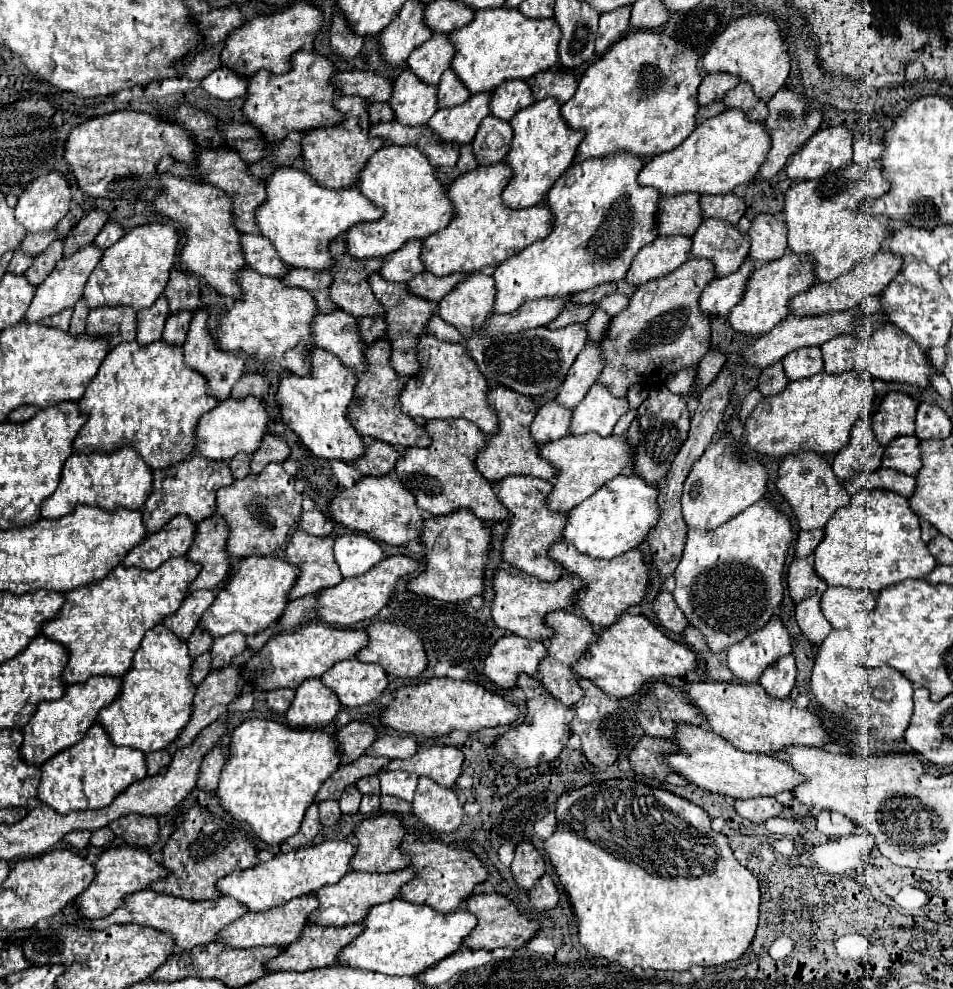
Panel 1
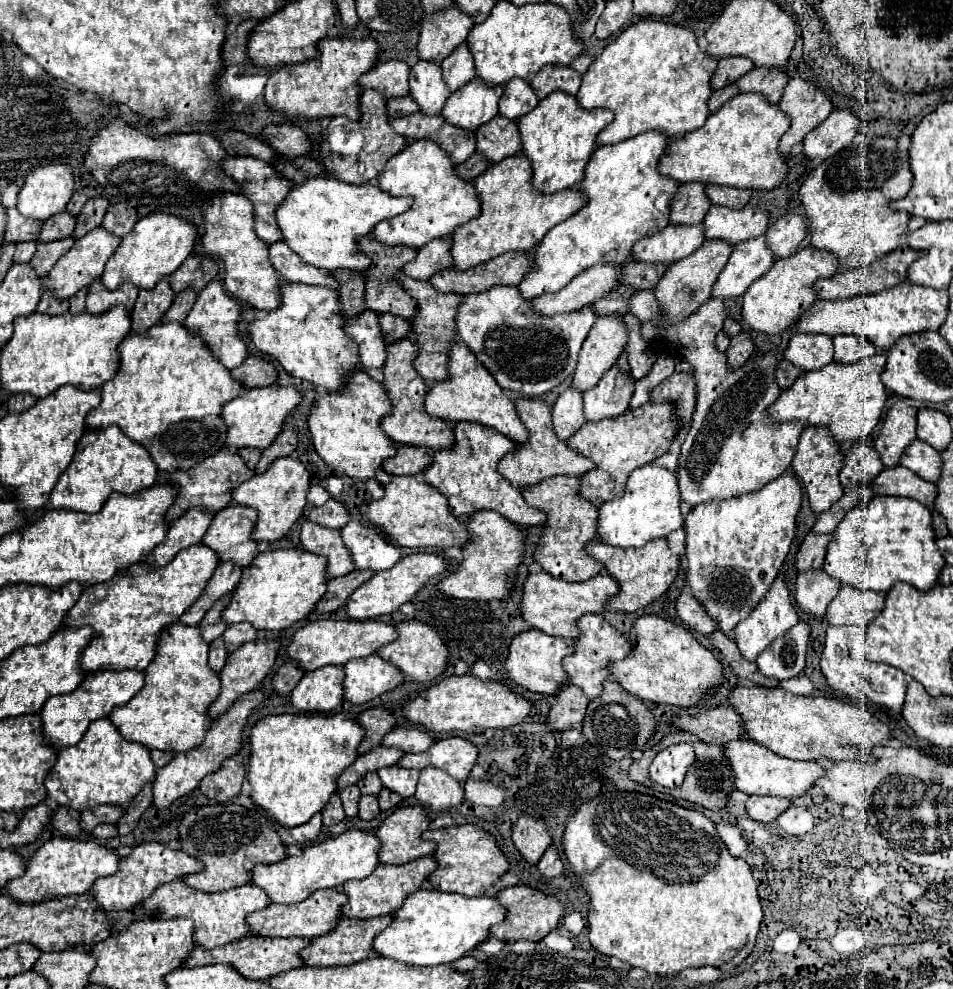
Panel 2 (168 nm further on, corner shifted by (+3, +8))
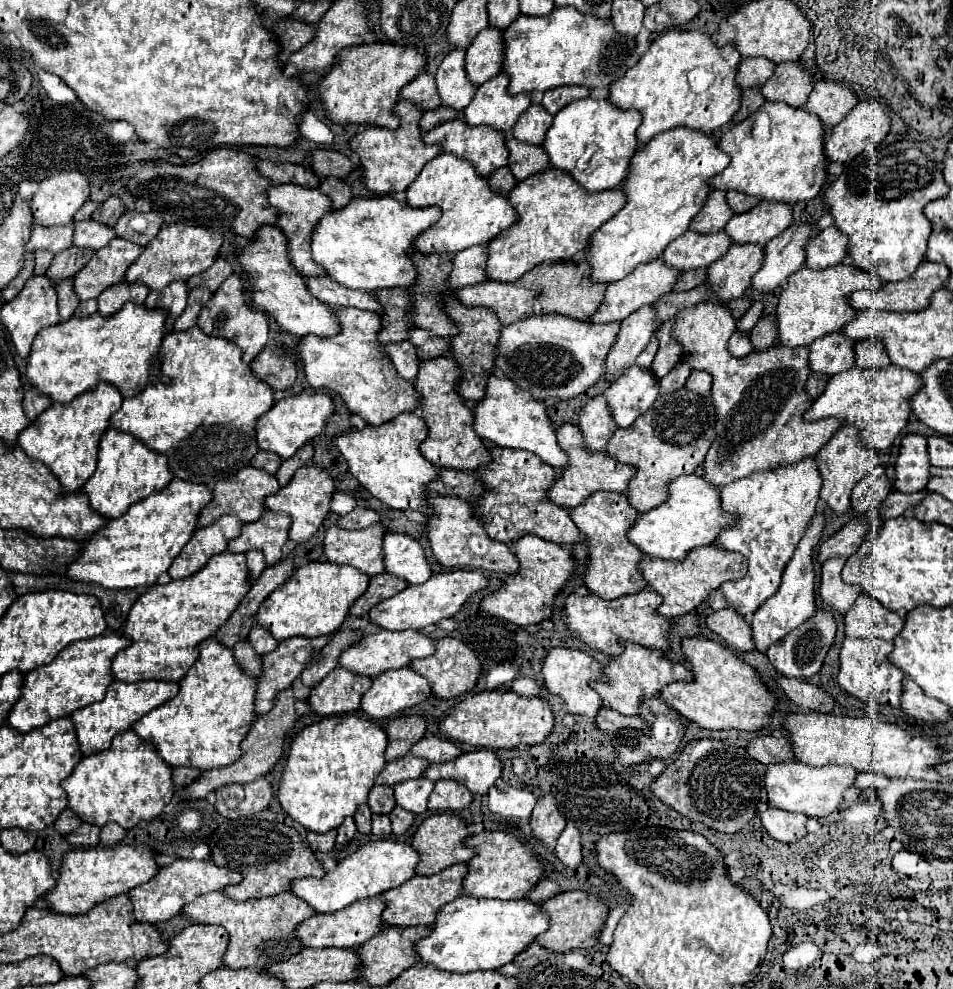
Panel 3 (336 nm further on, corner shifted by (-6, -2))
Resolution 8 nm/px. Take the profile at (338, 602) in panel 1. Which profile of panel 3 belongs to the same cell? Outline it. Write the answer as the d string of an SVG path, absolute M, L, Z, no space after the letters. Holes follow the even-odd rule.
M451 570L451 572L437 572L423 584L409 584L399 594L381 600L377 606L369 610L369 620L379 624L385 630L419 630L429 624L435 624L441 618L449 618L461 610L463 602L477 590L487 586L487 578L481 572L473 570Z

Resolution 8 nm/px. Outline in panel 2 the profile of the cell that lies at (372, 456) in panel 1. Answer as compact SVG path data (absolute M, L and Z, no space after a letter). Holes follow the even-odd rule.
M402 446L398 448L396 456L384 462L384 472L394 476L416 476L424 472L424 466L432 462L432 452L428 448L416 446Z

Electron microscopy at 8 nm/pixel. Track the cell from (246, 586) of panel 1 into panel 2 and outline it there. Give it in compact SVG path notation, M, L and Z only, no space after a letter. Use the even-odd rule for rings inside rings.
M302 548L294 550L270 550L258 554L252 566L244 572L236 592L232 594L230 606L222 612L228 624L250 622L258 630L286 630L294 622L304 620L320 602L326 592L328 574L324 558L306 552Z

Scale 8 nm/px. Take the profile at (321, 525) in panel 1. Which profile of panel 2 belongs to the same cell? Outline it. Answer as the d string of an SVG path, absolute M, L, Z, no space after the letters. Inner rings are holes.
M330 498L326 504L312 510L308 520L320 522L320 526L326 526L326 528L338 528L340 530L350 522L350 512L340 500Z

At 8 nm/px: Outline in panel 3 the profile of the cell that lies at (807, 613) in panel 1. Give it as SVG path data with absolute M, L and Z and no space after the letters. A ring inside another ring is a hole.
M831 558L821 568L821 586L819 596L823 604L827 604L831 610L837 610L839 614L845 614L851 604L855 602L861 588L849 586L841 580L841 568L845 564L845 558Z

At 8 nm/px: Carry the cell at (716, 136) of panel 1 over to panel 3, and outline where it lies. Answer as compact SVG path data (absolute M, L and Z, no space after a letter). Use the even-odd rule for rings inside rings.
M765 100L757 112L753 112L749 118L745 118L739 124L733 124L727 132L723 132L717 142L717 148L725 152L731 158L731 162L721 174L709 180L709 188L713 190L723 190L723 192L737 190L755 196L759 200L799 202L799 200L815 198L821 190L821 184L825 182L827 158L823 154L823 126L817 116L811 116L801 108L789 108L787 104Z

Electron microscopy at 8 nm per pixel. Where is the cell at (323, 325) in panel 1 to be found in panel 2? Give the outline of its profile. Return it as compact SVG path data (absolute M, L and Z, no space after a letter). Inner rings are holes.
M366 310L358 318L346 320L346 334L360 346L360 362L366 370L382 368L386 362L386 342L384 332L378 324L378 314Z

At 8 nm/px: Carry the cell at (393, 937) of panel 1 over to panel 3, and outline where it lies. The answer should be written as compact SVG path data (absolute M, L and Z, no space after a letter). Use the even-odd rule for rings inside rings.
M459 896L439 908L429 936L417 940L413 950L427 966L445 972L475 972L497 970L521 954L541 932L549 928L545 914L529 900L487 900Z

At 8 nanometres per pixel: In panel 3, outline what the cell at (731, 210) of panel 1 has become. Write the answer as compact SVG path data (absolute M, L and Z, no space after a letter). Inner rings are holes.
M729 190L727 192L727 204L729 208L735 212L735 214L743 214L743 212L749 212L751 208L755 208L761 200L753 198L753 196L747 196L747 194L741 194L741 192L735 192L735 190Z

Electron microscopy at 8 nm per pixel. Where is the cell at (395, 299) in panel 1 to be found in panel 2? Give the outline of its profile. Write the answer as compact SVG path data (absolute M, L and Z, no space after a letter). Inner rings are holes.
M402 272L398 274L398 282L402 282L402 288L408 290L408 294L412 294L412 298L418 300L418 314L412 318L412 332L414 332L416 344L420 348L420 354L414 362L416 372L428 382L448 380L450 378L448 350L450 350L450 344L458 340L456 314L458 314L458 306L460 306L462 298L458 294L442 294L430 282L408 278Z

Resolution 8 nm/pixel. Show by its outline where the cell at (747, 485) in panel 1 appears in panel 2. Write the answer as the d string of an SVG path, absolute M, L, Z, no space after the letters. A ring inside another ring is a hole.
M640 290L630 300L630 312L642 322L654 322L660 338L678 350L678 354L692 366L698 384L698 402L692 414L692 426L680 448L678 482L680 494L692 508L718 500L742 496L746 492L760 490L770 480L778 478L796 454L798 438L804 430L804 422L772 422L768 406L776 402L782 388L776 384L778 358L774 352L766 352L758 358L750 358L740 368L728 366L726 352L716 348L716 334L726 320L726 308L720 298L710 298L692 316L672 324L662 324L662 308L650 290Z

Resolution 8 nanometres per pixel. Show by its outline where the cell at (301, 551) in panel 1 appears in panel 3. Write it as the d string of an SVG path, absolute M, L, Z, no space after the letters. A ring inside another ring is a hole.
M381 524L363 530L343 530L331 526L323 538L323 554L329 562L349 564L367 576L383 572L381 534L387 530Z

